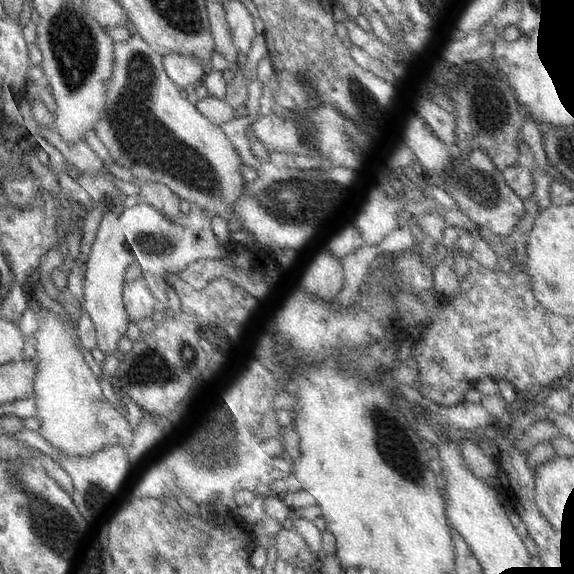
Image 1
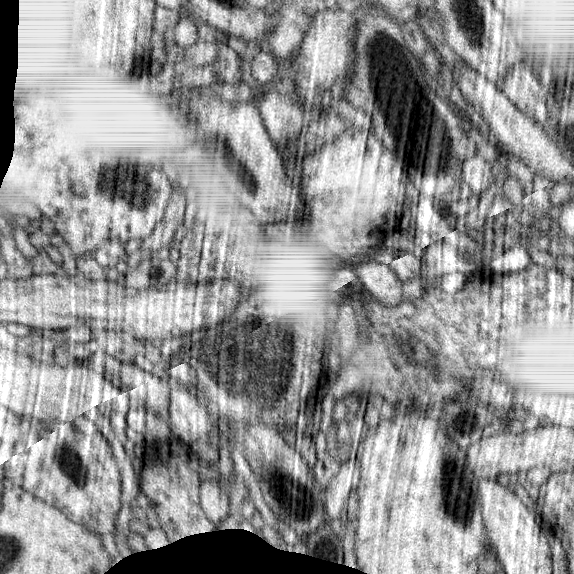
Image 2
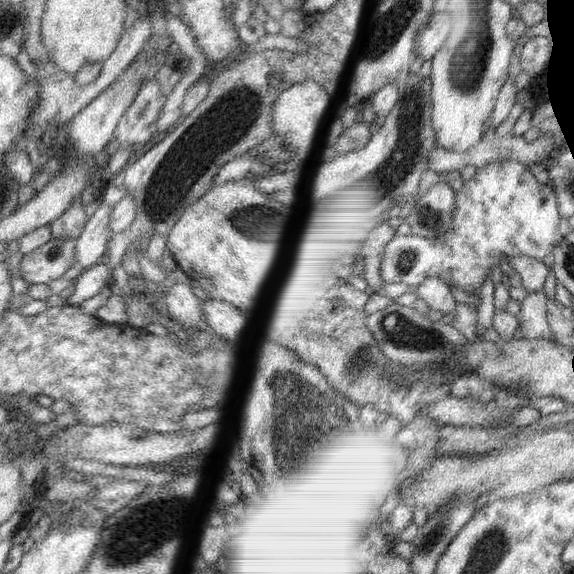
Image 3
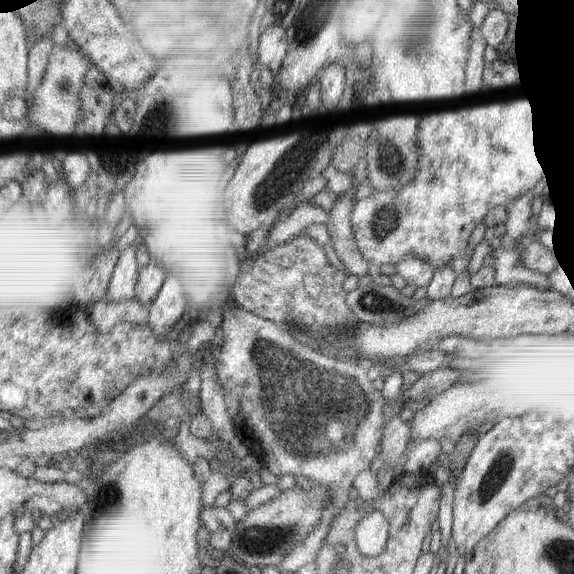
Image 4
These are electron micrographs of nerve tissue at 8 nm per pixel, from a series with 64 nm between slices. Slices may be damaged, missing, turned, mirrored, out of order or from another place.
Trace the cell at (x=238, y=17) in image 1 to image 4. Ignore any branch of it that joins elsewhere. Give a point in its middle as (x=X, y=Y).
(x=273, y=47)

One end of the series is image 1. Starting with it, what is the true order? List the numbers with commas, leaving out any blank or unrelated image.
1, 3, 4, 2

